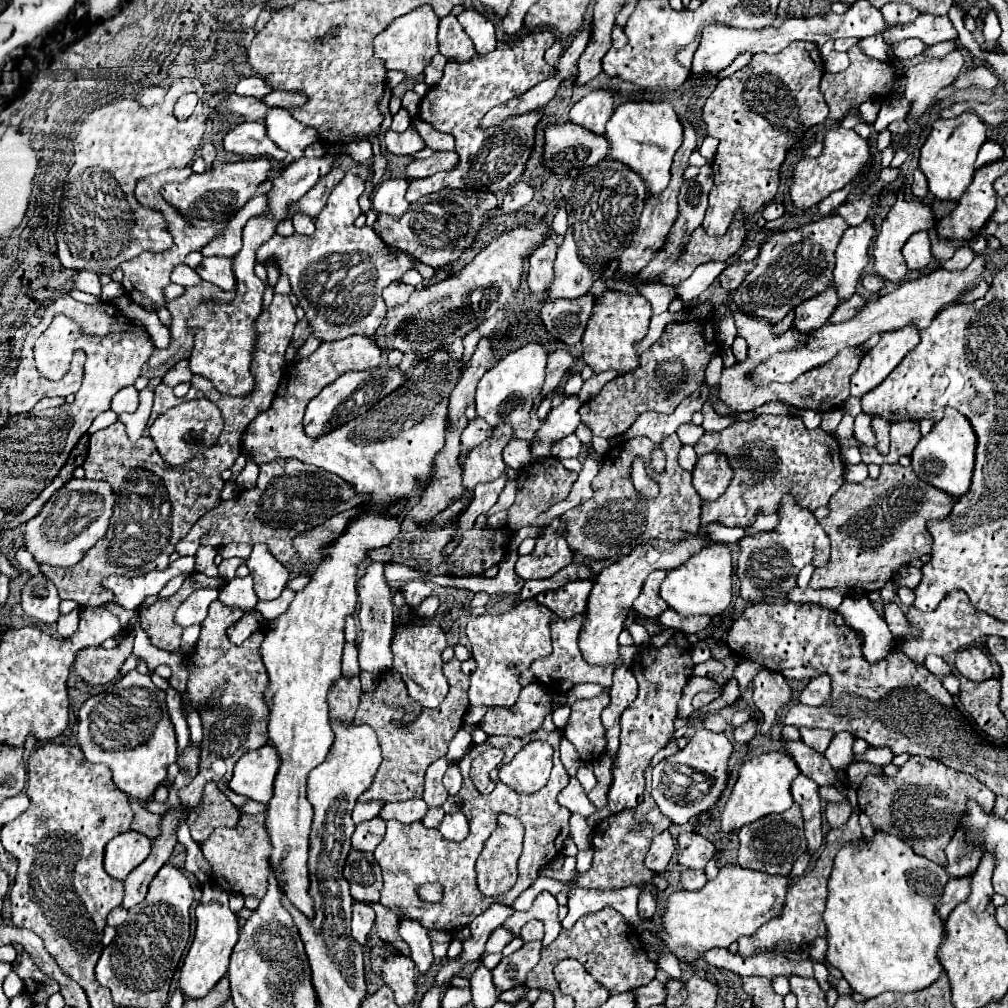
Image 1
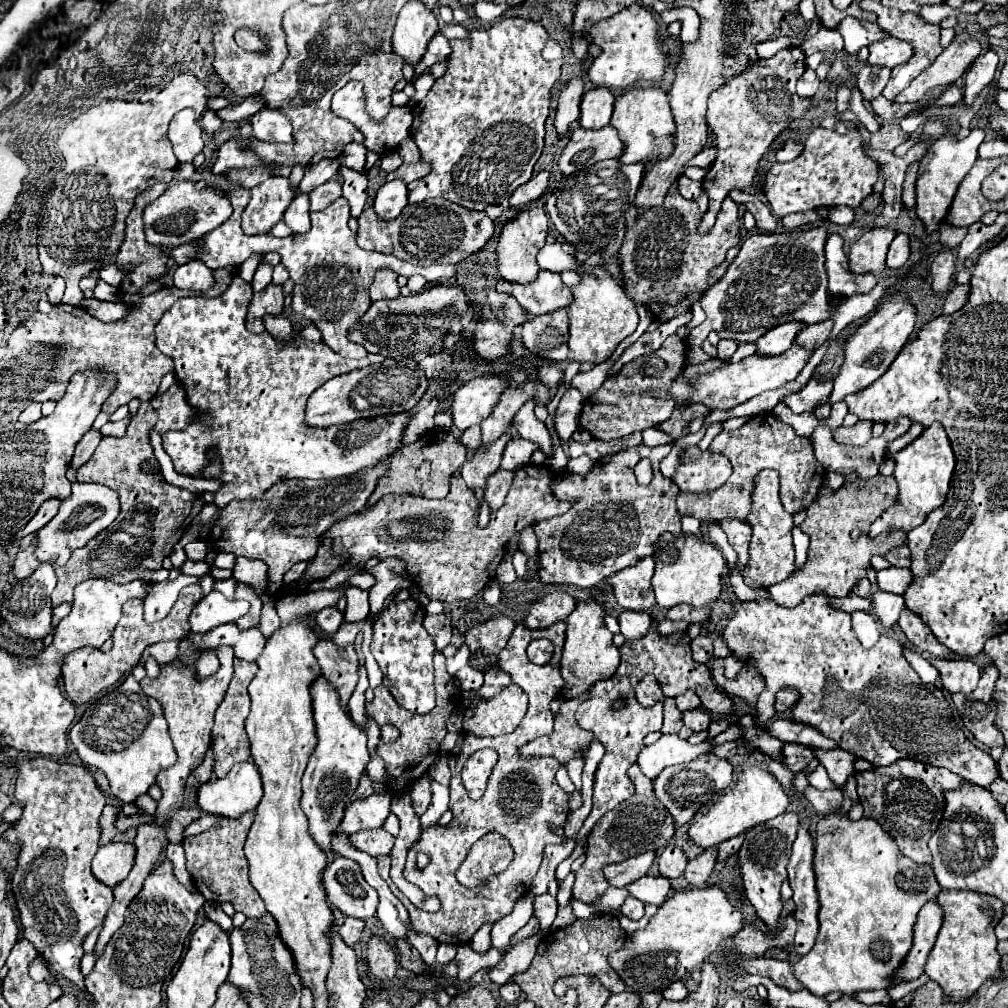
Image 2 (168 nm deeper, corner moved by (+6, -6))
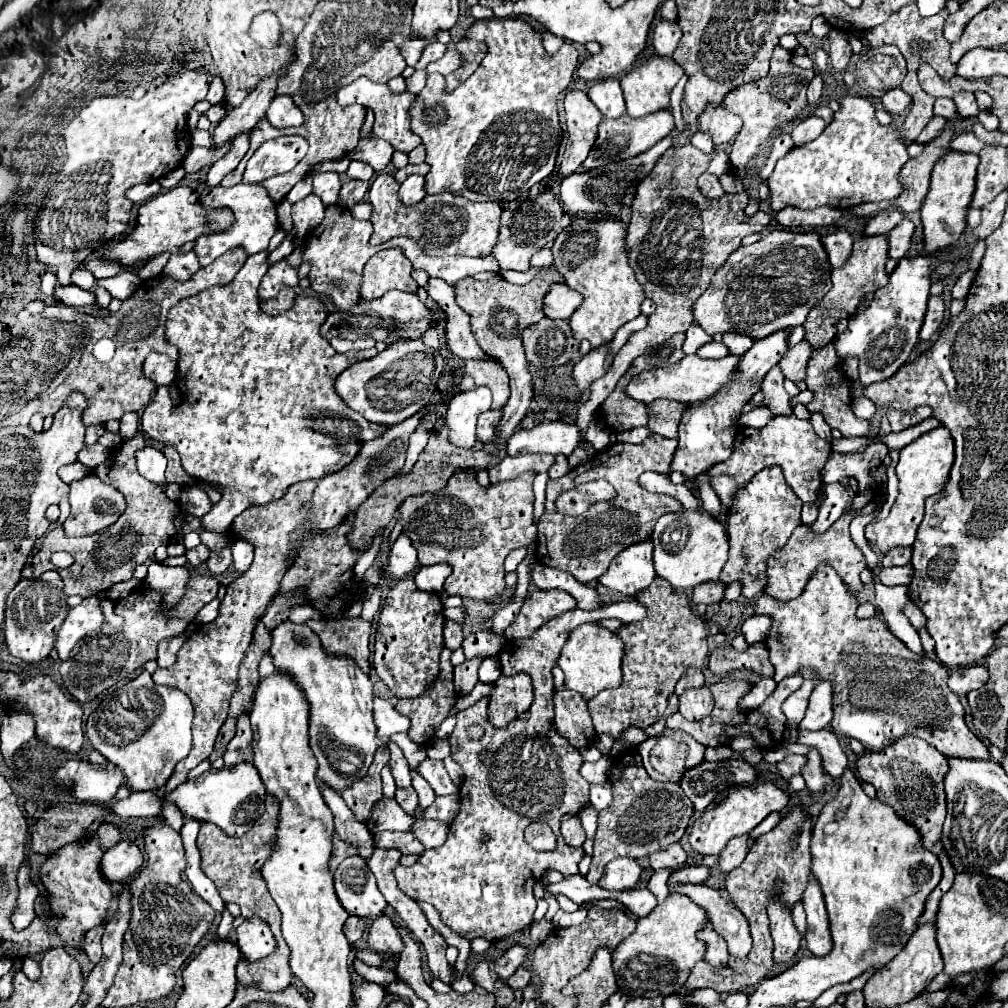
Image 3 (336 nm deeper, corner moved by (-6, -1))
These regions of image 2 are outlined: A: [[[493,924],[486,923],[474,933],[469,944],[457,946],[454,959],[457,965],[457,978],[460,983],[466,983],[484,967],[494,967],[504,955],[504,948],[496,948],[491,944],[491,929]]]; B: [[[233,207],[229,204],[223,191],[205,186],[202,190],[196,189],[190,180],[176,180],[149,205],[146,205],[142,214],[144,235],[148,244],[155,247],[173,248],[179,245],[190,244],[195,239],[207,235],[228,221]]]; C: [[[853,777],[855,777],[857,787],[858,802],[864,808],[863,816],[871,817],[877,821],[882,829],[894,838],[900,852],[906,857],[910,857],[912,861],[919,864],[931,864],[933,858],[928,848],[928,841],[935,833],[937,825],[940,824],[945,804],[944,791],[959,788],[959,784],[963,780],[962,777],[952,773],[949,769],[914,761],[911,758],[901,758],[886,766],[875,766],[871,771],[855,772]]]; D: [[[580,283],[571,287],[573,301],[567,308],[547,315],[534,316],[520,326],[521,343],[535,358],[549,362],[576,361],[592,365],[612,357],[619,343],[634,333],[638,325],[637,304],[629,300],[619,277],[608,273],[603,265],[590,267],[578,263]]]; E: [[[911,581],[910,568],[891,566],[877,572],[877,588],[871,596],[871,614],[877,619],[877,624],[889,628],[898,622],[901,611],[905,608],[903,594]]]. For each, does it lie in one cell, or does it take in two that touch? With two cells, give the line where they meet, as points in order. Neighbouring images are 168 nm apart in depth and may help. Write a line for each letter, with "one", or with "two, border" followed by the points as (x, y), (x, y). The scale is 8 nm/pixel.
A: two, border (469, 944), (477, 952), (484, 952), (491, 944)
B: one
C: one
D: two, border (567, 308), (568, 334), (567, 360)
E: two, border (876, 589), (889, 592), (902, 595)

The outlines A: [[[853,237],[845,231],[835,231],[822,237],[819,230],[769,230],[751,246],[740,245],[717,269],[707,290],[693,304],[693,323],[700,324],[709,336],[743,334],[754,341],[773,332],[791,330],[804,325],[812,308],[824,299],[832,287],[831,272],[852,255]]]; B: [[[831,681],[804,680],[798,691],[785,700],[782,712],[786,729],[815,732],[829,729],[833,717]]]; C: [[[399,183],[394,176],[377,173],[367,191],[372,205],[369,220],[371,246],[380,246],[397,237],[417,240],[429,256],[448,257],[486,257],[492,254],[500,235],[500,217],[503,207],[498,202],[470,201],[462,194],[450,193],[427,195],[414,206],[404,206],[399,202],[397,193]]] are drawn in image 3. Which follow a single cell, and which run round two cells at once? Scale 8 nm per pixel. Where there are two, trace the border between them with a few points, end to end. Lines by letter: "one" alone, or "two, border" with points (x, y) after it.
A: two, border (822, 237), (821, 243), (827, 254), (828, 262), (833, 267)
B: two, border (816, 683), (809, 694), (804, 715), (797, 723), (798, 728)
C: one

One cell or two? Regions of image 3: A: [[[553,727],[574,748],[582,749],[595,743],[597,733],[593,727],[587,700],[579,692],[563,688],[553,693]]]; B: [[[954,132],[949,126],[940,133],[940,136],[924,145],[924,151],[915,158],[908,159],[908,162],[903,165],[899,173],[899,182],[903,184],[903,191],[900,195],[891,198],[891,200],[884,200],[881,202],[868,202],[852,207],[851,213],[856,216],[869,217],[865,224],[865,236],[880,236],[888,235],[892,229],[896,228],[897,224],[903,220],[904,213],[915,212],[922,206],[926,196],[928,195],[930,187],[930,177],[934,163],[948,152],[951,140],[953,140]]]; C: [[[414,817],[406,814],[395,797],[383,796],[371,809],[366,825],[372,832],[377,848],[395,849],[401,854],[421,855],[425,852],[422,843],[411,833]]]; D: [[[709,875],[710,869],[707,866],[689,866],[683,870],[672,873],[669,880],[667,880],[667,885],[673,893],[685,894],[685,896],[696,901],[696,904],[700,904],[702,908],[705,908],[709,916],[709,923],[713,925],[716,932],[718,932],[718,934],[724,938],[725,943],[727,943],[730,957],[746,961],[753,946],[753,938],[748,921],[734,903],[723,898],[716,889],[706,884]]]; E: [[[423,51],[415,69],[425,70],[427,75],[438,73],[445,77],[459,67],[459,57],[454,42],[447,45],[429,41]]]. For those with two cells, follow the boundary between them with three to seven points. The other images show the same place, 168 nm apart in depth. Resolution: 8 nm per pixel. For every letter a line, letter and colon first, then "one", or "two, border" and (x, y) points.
A: one
B: two, border (903, 213), (899, 209), (889, 208), (869, 217)
C: two, border (410, 831), (383, 830), (373, 835)
D: two, border (705, 883), (676, 884), (671, 889)
E: two, border (447, 45), (443, 55), (432, 61), (425, 69)

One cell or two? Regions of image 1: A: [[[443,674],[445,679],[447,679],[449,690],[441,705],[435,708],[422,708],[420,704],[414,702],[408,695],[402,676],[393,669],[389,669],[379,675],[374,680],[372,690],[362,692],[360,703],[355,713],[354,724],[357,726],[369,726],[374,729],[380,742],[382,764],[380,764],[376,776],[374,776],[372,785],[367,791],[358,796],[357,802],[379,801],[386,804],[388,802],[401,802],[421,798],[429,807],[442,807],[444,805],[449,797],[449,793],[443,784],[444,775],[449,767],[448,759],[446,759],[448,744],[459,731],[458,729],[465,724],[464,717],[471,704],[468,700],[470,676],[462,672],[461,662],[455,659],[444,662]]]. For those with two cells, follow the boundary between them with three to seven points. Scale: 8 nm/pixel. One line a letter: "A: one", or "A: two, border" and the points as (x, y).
A: two, border (445, 756), (439, 756), (425, 770), (421, 797)

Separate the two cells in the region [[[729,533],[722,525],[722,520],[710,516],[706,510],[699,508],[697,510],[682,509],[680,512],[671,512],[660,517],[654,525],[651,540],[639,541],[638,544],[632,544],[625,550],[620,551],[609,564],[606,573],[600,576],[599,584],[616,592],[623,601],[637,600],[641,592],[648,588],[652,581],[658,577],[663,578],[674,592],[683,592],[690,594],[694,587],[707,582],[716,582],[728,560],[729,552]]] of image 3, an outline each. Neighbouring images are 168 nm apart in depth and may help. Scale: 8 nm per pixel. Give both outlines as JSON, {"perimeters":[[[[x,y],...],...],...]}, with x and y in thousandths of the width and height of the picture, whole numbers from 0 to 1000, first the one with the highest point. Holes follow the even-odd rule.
{"perimeters":[[[[697,504],[659,510],[649,521],[646,538],[650,567],[669,587],[685,589],[693,579],[710,577],[723,554],[723,529],[720,530],[716,516],[707,514]]],[[[646,536],[634,537],[633,540],[627,540],[627,542],[615,547],[615,551],[611,552],[604,560],[601,568],[595,571],[594,579],[614,589],[618,596],[628,596],[632,595],[636,587],[639,587],[639,584],[647,579],[651,570],[647,538]]]]}

